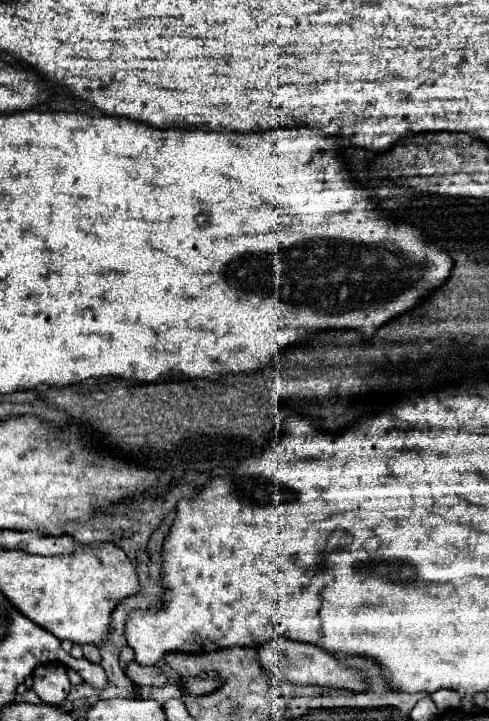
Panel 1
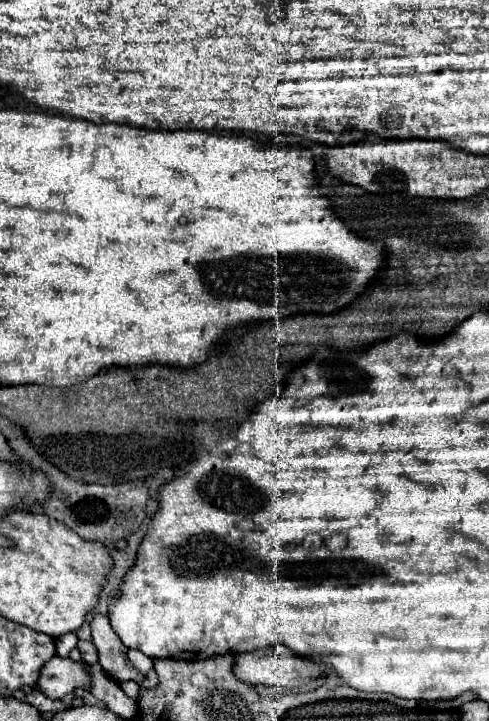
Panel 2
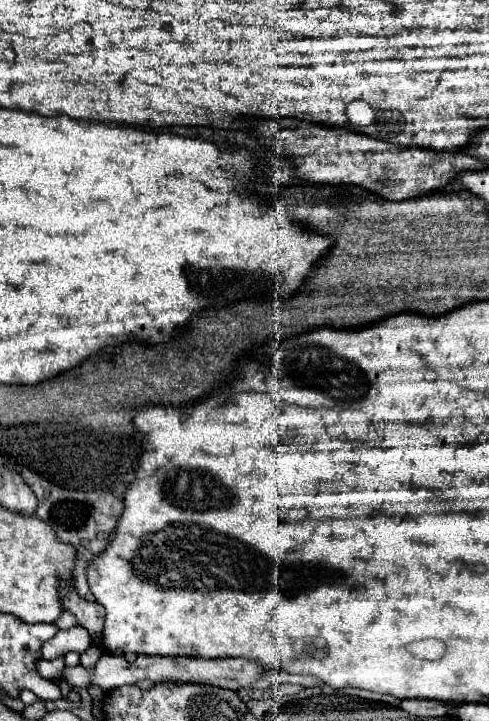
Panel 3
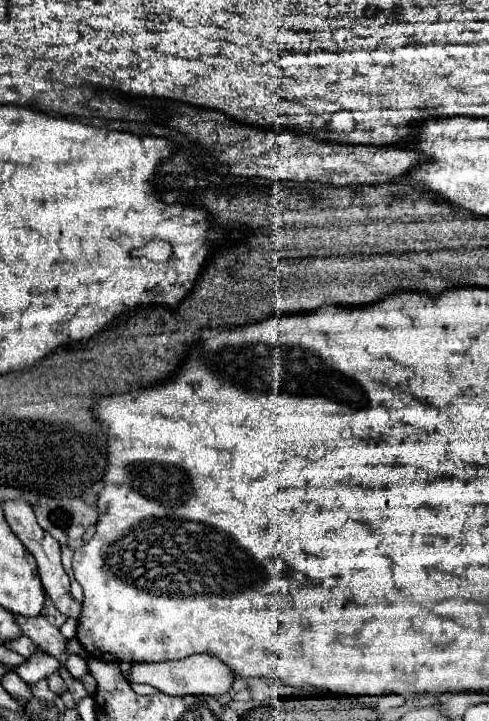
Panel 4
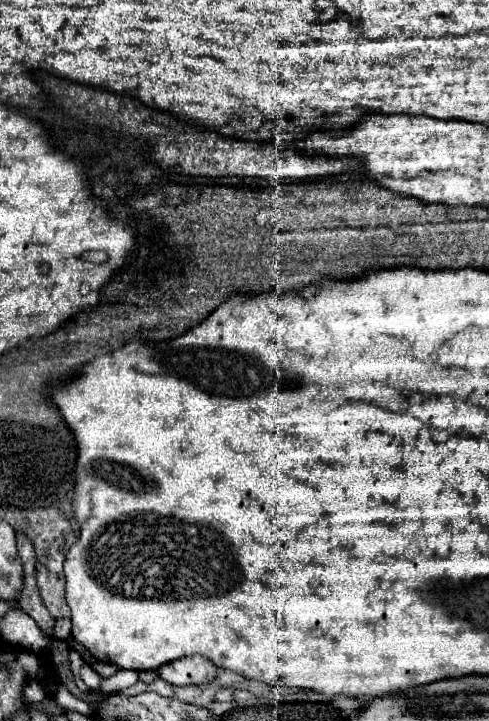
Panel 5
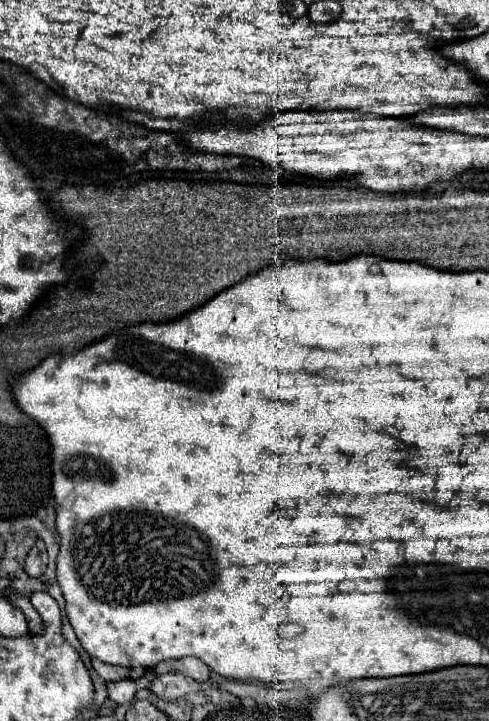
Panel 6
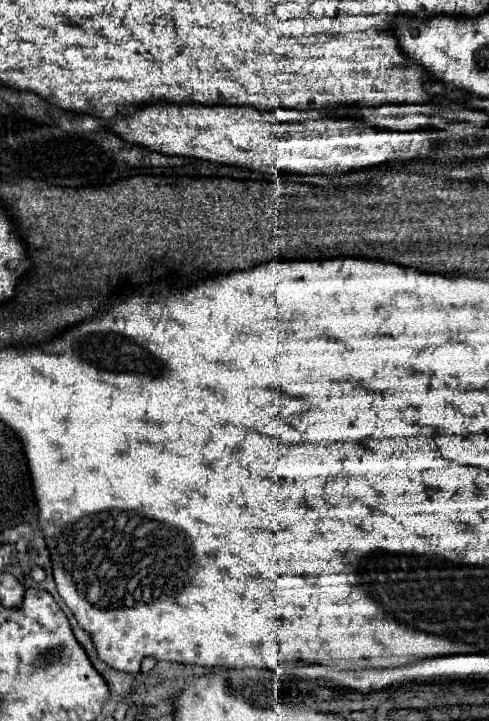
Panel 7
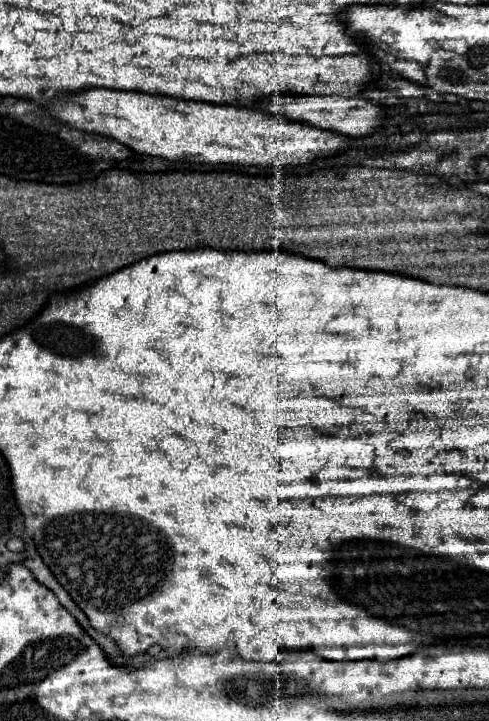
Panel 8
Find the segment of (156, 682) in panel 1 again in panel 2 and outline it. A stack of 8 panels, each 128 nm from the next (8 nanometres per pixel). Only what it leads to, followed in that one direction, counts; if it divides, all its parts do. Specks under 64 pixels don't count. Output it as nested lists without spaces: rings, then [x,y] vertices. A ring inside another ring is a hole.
[[[94,614],[92,622],[90,622],[90,628],[92,628],[92,642],[98,648],[100,666],[108,672],[108,676],[112,676],[116,682],[136,680],[140,684],[144,680],[144,676],[138,674],[130,666],[130,662],[126,658],[128,648],[120,642],[116,632],[112,632],[108,616]]]

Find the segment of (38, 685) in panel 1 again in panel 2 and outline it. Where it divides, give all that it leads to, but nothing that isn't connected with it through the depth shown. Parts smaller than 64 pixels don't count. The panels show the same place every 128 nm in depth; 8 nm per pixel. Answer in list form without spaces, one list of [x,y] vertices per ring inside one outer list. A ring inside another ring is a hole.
[[[54,656],[50,658],[40,672],[40,690],[60,700],[62,696],[74,692],[76,688],[90,690],[92,688],[92,674],[88,670],[86,662],[74,662],[70,658]]]

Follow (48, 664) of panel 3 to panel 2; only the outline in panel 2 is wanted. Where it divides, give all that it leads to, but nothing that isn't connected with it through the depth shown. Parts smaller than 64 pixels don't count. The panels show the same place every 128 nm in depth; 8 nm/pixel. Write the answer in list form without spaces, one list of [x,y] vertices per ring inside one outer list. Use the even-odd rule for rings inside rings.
[[[72,632],[56,638],[56,654],[58,656],[68,656],[68,652],[76,646],[76,642],[78,642],[78,638]]]

